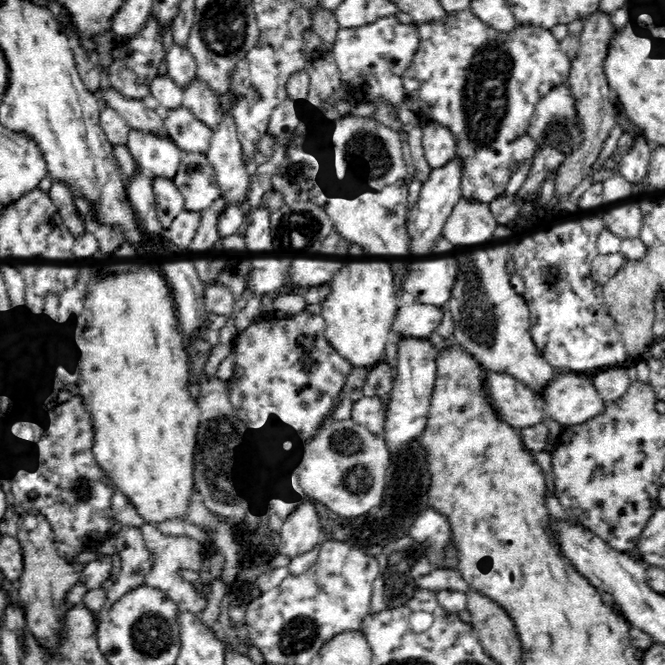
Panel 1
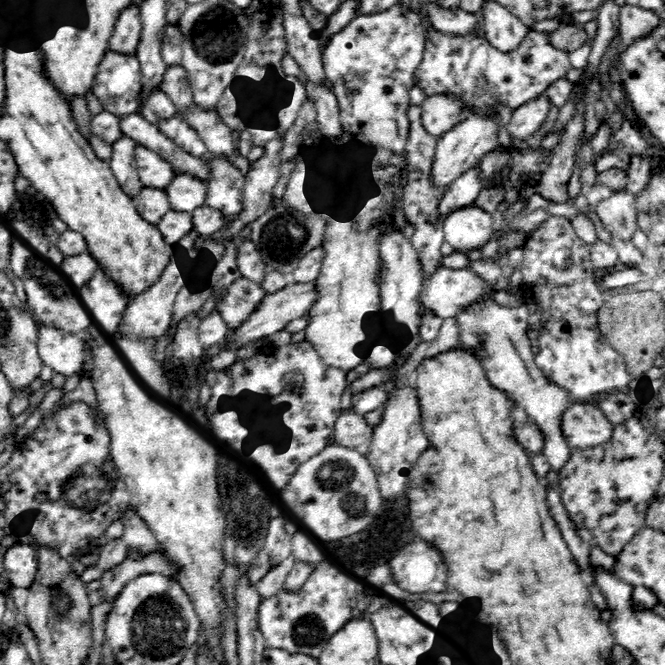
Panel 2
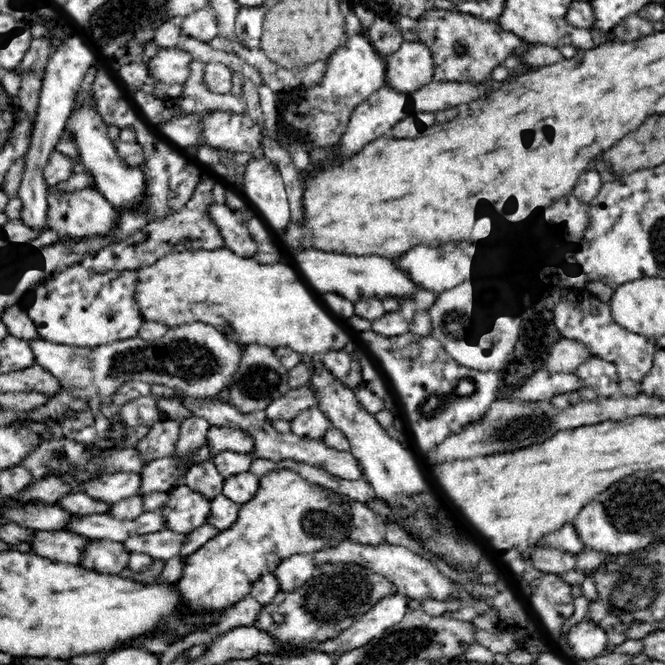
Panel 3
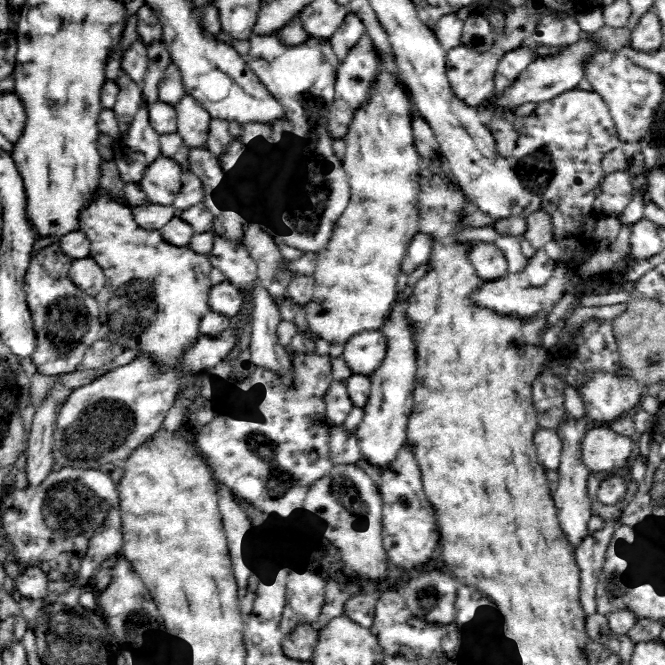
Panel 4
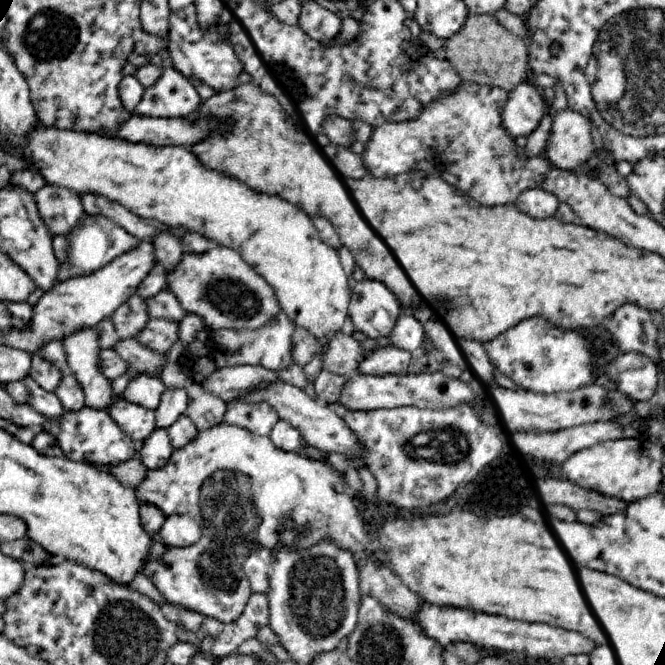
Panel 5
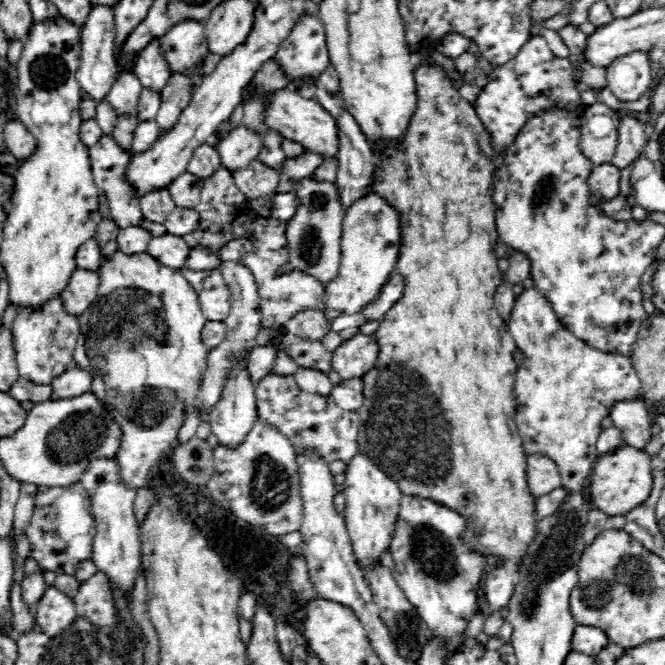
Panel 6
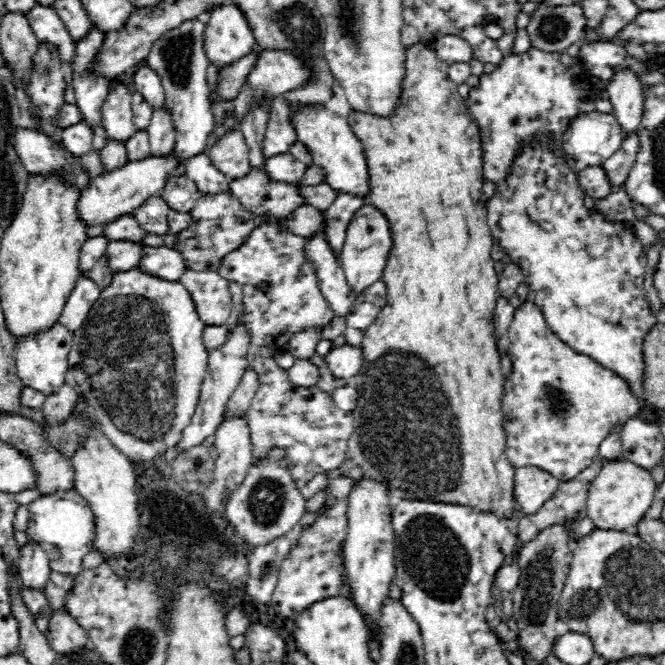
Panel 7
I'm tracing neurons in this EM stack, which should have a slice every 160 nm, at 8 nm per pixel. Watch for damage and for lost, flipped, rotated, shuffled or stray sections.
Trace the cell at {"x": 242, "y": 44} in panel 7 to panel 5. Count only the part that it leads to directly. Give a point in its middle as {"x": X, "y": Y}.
{"x": 6, "y": 280}

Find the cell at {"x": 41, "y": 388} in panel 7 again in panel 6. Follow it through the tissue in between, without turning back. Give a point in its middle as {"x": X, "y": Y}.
{"x": 44, "y": 339}

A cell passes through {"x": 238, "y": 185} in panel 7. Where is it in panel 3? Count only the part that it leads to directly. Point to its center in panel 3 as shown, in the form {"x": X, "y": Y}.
{"x": 161, "y": 440}

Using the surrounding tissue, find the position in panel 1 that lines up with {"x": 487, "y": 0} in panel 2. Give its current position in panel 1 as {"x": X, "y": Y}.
{"x": 489, "y": 7}

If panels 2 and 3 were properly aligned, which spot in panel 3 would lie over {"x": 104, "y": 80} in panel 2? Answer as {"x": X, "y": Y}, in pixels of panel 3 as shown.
{"x": 93, "y": 566}

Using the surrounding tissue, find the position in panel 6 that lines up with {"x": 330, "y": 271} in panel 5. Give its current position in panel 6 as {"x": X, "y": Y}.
{"x": 375, "y": 295}

